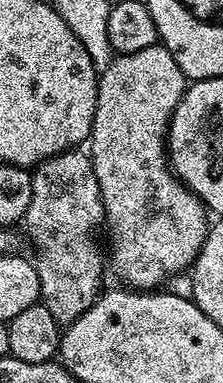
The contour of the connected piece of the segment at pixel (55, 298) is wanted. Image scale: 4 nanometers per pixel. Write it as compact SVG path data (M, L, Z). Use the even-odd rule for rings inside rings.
M68 151L59 153L56 157L45 159L41 164L34 166L31 182L33 183L33 199L29 199L29 211L25 218L25 226L27 225L27 233L31 236L31 241L35 244L35 249L39 254L33 257L35 263L35 270L37 271L37 279L39 280L39 301L49 311L49 315L53 315L53 319L60 327L72 325L85 311L89 311L89 307L93 307L93 303L99 298L103 285L103 265L105 269L105 257L99 254L95 247L95 241L91 238L95 228L100 228L101 222L104 220L103 216L103 200L101 199L101 191L97 187L97 177L93 175L93 167L91 166L90 156L83 151Z

